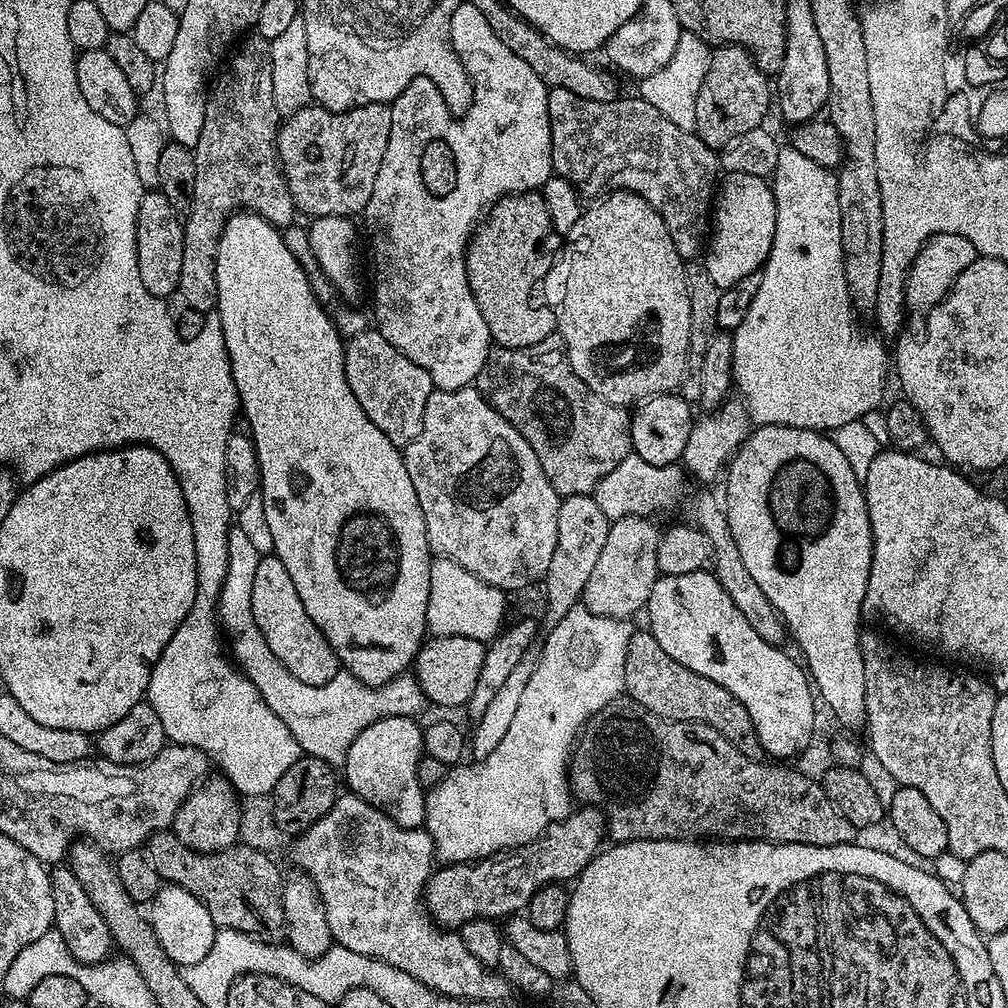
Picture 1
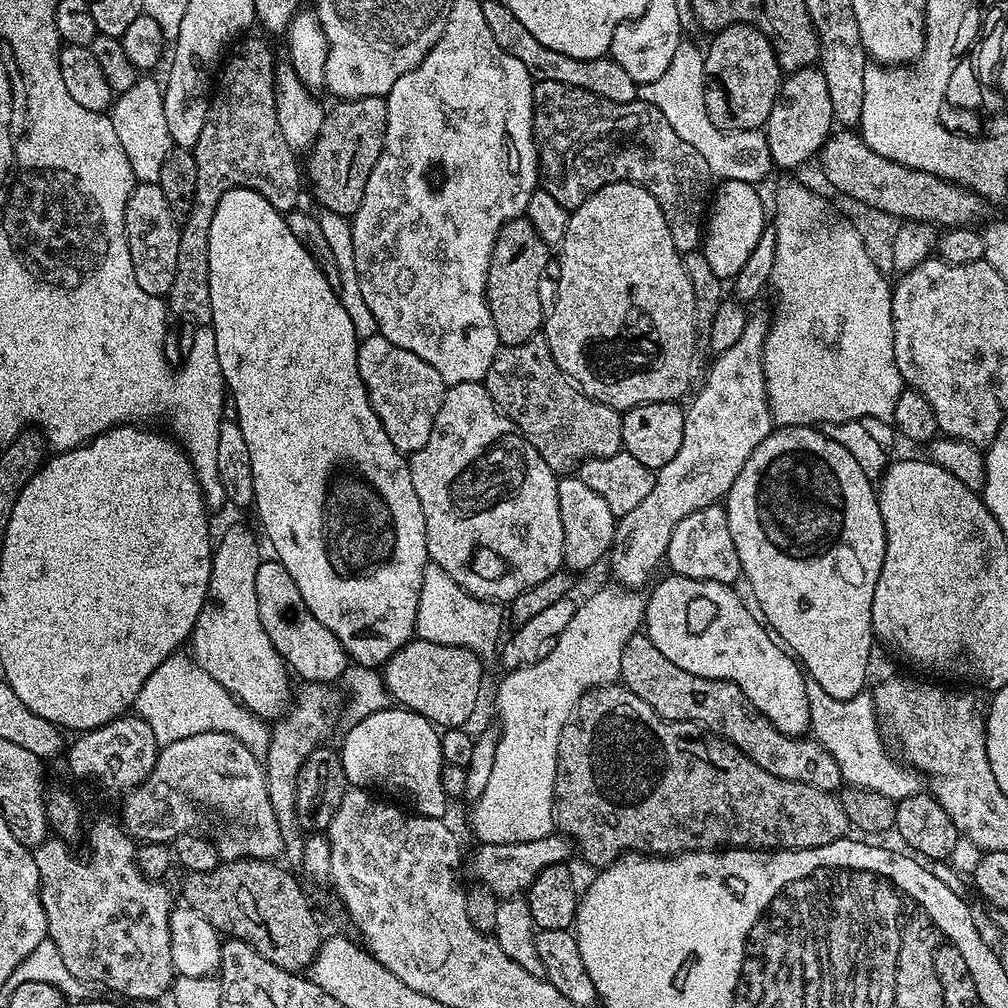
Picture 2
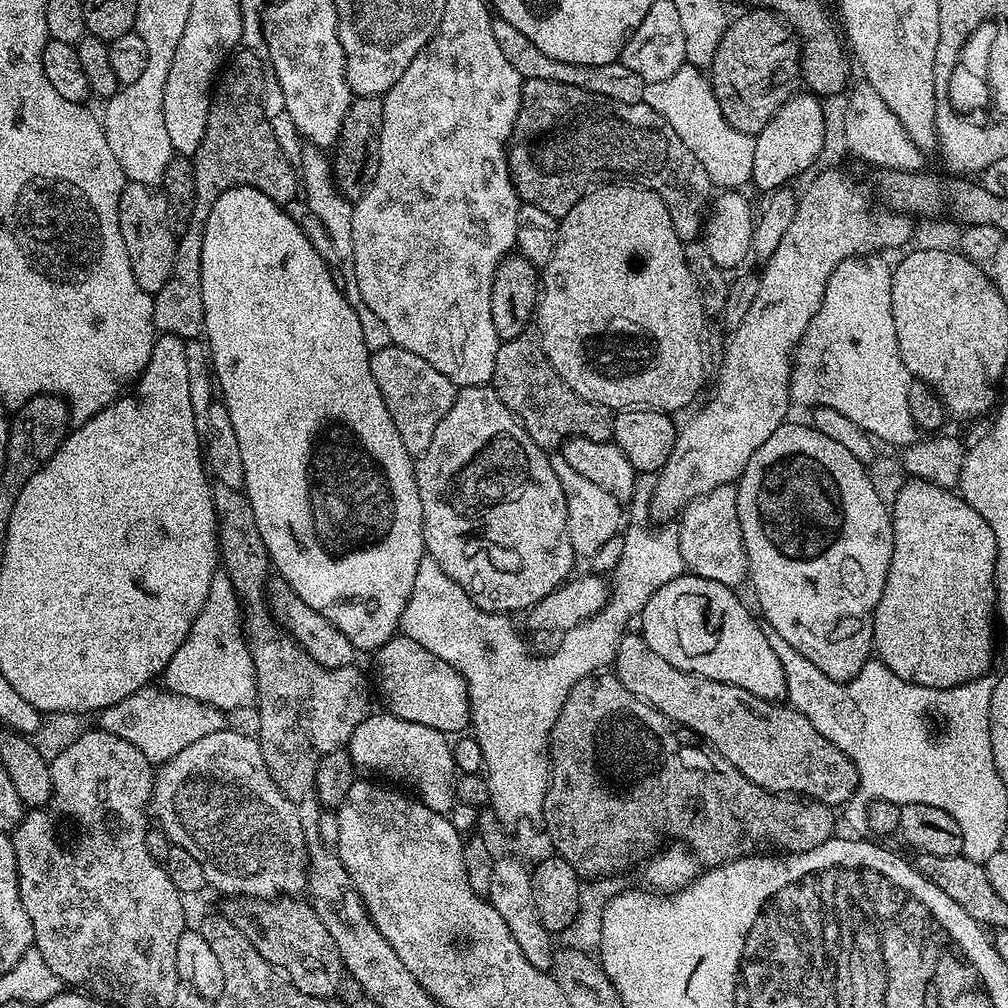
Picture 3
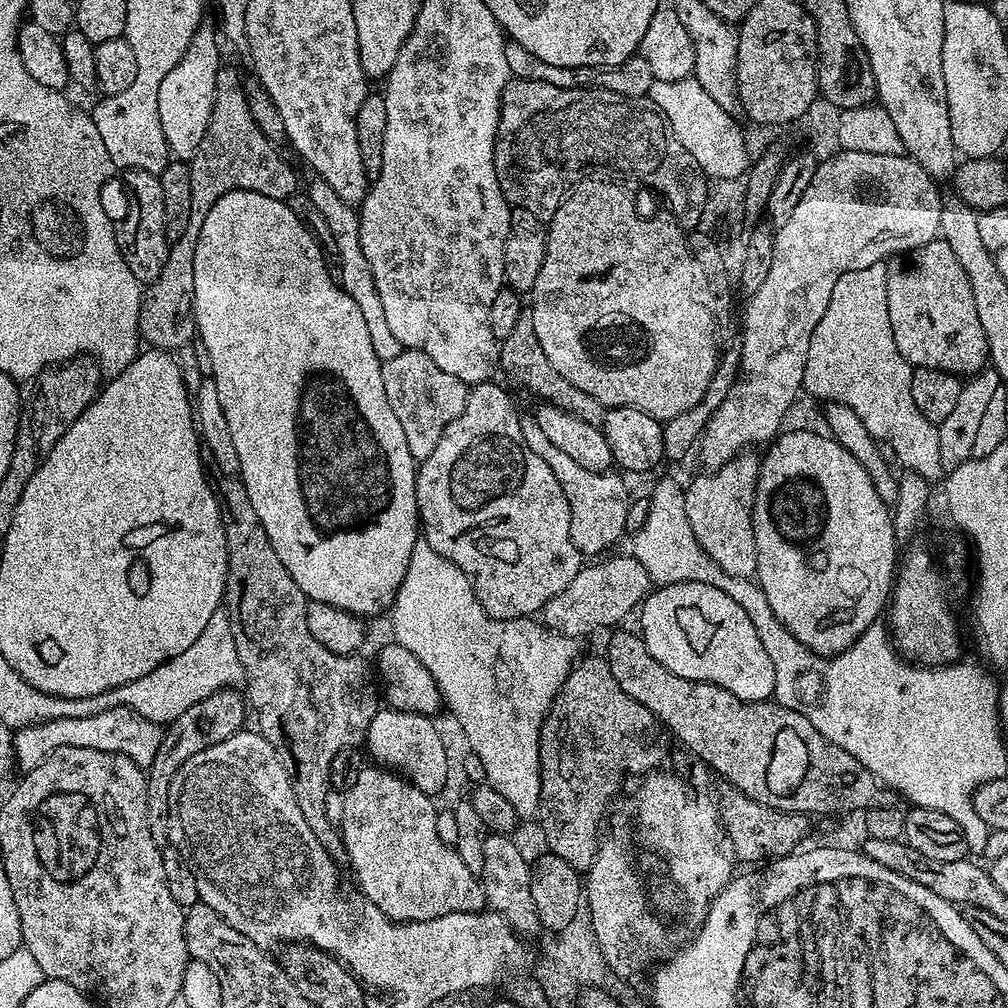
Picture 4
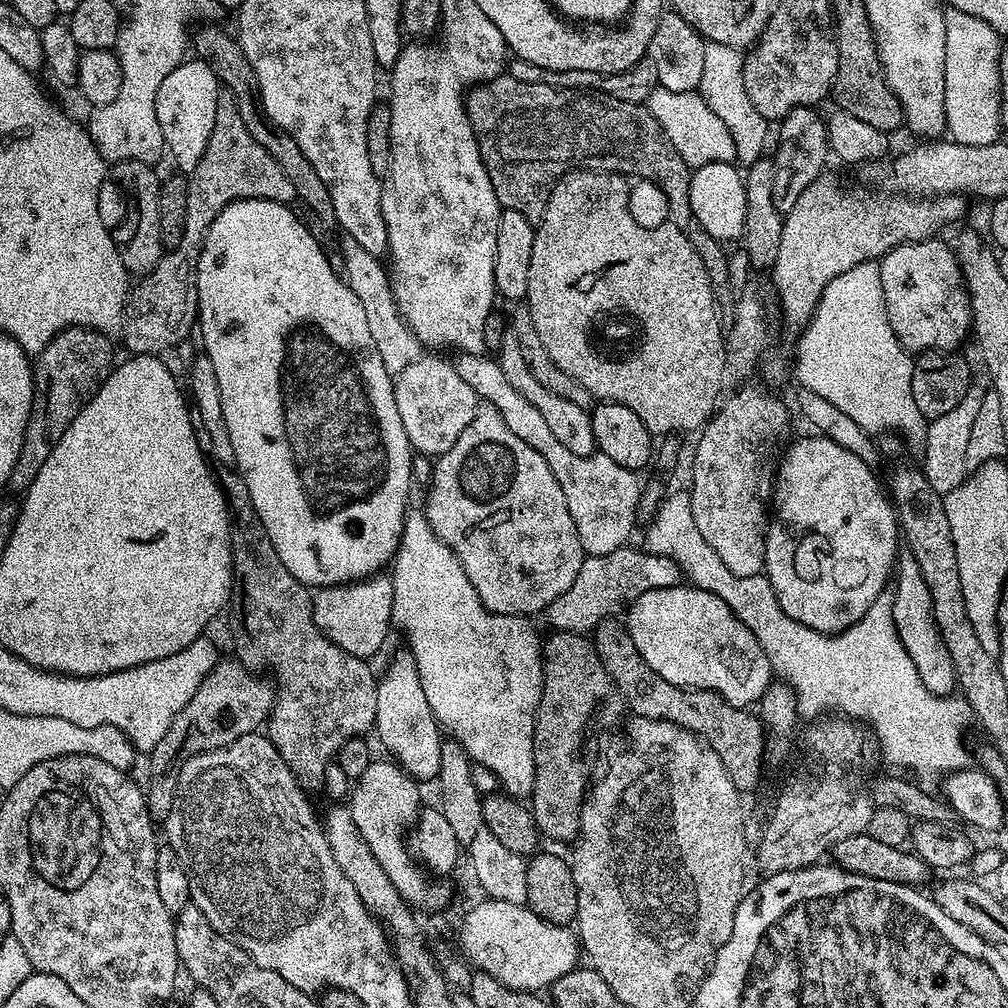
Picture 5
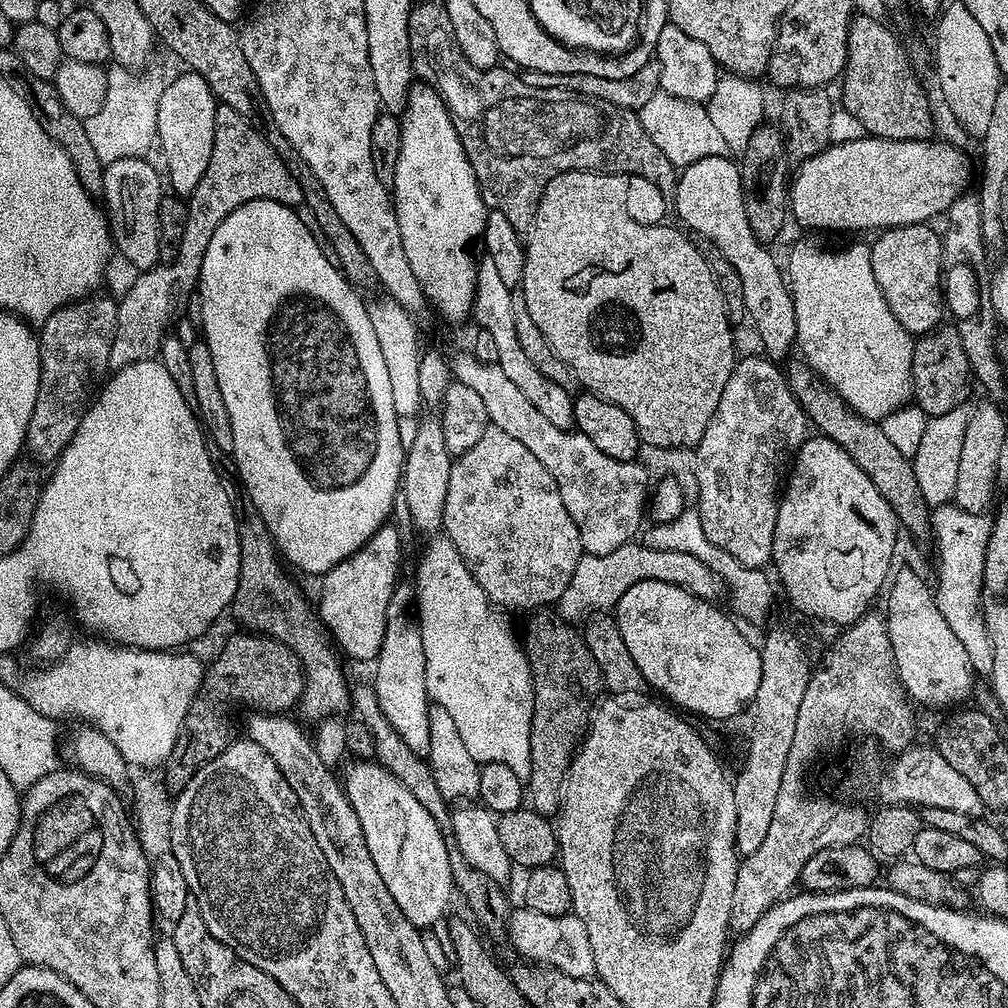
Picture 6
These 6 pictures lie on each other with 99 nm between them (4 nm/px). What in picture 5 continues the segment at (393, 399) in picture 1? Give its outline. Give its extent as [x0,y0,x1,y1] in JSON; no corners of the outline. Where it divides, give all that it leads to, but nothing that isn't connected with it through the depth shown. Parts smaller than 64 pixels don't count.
[394,354,478,458]

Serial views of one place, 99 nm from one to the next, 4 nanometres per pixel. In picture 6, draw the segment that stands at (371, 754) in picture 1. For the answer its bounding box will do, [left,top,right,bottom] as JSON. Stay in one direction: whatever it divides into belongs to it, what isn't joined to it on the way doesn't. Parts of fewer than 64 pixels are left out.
[374,583,430,757]

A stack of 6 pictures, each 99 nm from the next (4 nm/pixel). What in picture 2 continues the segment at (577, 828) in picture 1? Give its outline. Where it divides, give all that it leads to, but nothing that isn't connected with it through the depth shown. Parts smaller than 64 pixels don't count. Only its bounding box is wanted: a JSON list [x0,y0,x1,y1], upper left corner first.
[466,834,574,898]

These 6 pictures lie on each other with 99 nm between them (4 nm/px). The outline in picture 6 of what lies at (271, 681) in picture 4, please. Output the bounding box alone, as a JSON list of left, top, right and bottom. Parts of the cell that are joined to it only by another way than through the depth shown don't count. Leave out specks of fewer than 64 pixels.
[215,458,352,722]

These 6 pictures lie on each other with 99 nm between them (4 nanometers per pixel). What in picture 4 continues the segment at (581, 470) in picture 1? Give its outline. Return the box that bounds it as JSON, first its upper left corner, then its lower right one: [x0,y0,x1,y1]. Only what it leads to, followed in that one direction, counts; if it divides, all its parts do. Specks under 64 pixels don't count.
[500,311,606,425]

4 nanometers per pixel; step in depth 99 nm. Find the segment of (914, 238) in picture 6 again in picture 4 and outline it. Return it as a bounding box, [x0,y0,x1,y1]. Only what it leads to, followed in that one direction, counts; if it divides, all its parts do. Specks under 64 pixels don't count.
[886,239,989,378]

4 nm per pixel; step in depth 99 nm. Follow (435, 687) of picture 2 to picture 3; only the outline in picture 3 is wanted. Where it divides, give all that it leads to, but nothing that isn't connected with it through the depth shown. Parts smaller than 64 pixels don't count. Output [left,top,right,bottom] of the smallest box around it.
[372,634,471,736]

